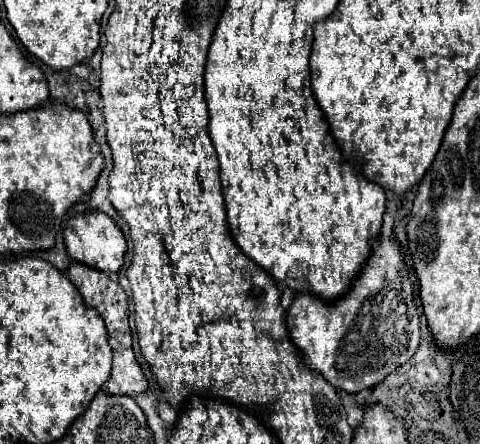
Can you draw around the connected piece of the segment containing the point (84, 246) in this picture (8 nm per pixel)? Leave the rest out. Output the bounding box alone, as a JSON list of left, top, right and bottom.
[64,209,126,273]

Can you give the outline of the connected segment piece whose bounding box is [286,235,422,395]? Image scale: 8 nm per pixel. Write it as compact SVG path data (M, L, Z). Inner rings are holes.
M380 235L376 243L376 253L368 259L368 269L360 273L352 291L336 303L320 303L312 295L298 295L286 313L286 327L290 339L298 353L302 355L308 369L318 371L336 391L346 391L350 395L374 387L396 367L412 357L418 349L420 339L420 299L416 295L418 283L412 281L408 267L404 263L404 253L394 237L384 239ZM404 309L416 309L406 315L410 321L410 333L404 339ZM352 323L352 341L350 341Z

